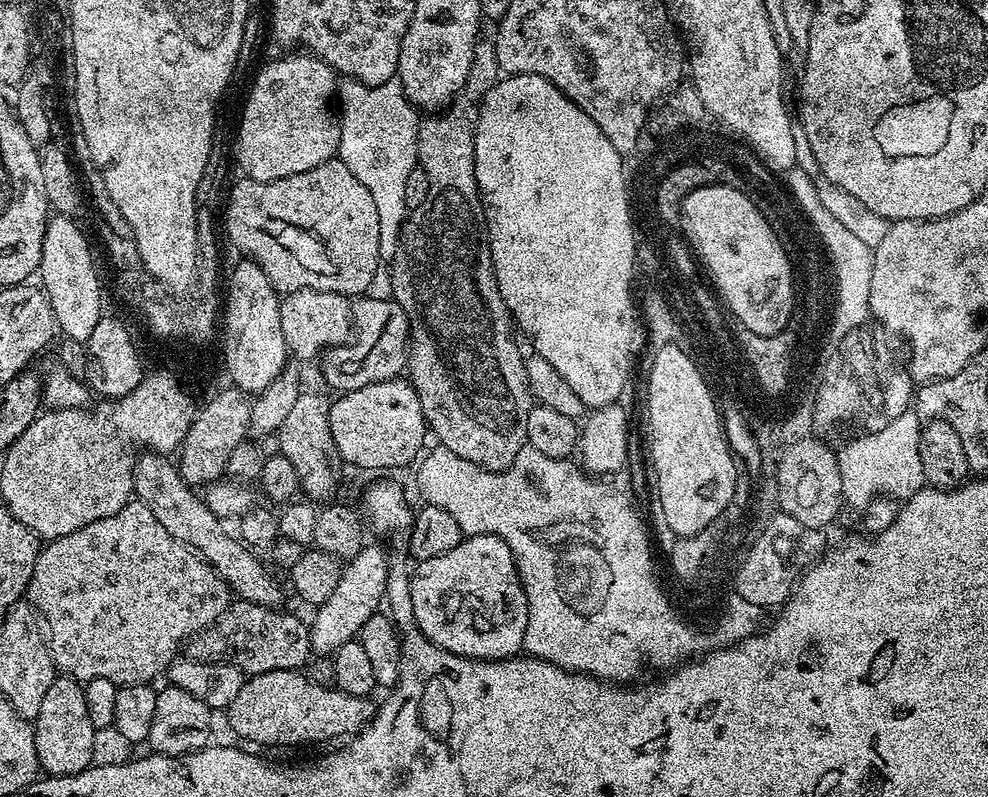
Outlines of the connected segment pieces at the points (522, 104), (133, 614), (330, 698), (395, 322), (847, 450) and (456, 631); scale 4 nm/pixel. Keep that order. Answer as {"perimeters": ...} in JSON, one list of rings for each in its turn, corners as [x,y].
{"perimeters":[[[[509,75],[496,81],[493,88],[484,95],[484,102],[480,105],[480,116],[476,119],[476,181],[480,187],[480,201],[484,207],[484,227],[488,229],[488,245],[494,262],[494,278],[498,282],[498,290],[502,294],[502,302],[506,302],[508,311],[517,329],[520,328],[528,335],[532,343],[531,351],[537,356],[546,358],[550,366],[572,389],[578,398],[582,398],[585,409],[595,410],[615,404],[624,392],[624,383],[632,372],[632,343],[636,340],[636,318],[638,322],[638,308],[632,305],[632,278],[630,268],[630,242],[628,218],[630,211],[624,193],[618,186],[618,165],[614,146],[594,126],[594,122],[581,108],[565,96],[560,89],[552,85],[549,80],[540,76]]],[[[135,498],[129,500],[126,506],[122,506],[122,510],[118,510],[118,514],[110,514],[110,518],[90,522],[90,526],[82,526],[78,530],[74,530],[74,534],[59,536],[57,540],[45,543],[40,549],[39,556],[36,557],[36,565],[28,583],[26,596],[46,625],[48,649],[52,651],[52,660],[63,675],[81,682],[90,678],[110,678],[110,682],[114,682],[118,686],[149,683],[159,664],[167,665],[181,651],[182,645],[188,637],[195,636],[197,632],[203,632],[204,629],[211,626],[230,603],[230,589],[217,574],[216,569],[211,568],[204,557],[193,552],[187,544],[174,538],[174,534],[167,532],[158,523],[158,518],[154,518],[154,514],[150,514],[150,510],[145,504]]],[[[291,668],[248,676],[226,709],[233,734],[252,744],[316,744],[335,736],[349,737],[372,719],[374,704],[369,697],[346,694],[335,686],[327,688],[304,674]]],[[[365,294],[350,304],[354,335],[350,342],[337,344],[319,357],[320,372],[324,380],[337,393],[353,392],[362,386],[383,380],[395,380],[405,371],[408,359],[408,319],[391,298]]],[[[914,410],[898,414],[886,426],[865,431],[864,436],[852,440],[844,449],[839,449],[836,461],[842,474],[844,499],[849,505],[864,510],[881,494],[889,497],[907,498],[925,487],[922,458],[918,458],[918,438],[922,422]]],[[[468,536],[461,540],[458,546],[454,546],[454,550],[446,550],[446,554],[438,554],[438,558],[426,558],[419,561],[411,569],[410,579],[412,581],[412,601],[414,602],[412,613],[416,619],[416,627],[420,629],[420,633],[427,640],[442,646],[442,650],[450,650],[454,654],[465,656],[471,660],[504,660],[507,656],[517,655],[523,649],[524,635],[528,625],[528,603],[520,575],[516,569],[516,563],[512,557],[512,551],[510,546],[506,546],[506,542],[502,542],[502,538],[497,536]]]]}

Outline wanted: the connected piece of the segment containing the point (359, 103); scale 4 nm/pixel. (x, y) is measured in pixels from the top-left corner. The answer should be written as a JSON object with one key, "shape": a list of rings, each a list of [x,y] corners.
{"shape":[[[344,78],[338,84],[338,119],[340,121],[340,150],[338,159],[370,190],[374,206],[378,206],[378,242],[381,261],[391,261],[396,243],[400,237],[400,228],[410,211],[406,206],[406,177],[410,170],[417,167],[416,129],[418,112],[406,98],[399,79],[393,78],[378,86],[364,84],[361,80]]]}

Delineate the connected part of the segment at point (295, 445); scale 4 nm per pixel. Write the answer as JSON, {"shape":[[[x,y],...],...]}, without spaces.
{"shape":[[[301,391],[298,402],[294,402],[294,407],[286,413],[286,422],[282,422],[278,433],[280,455],[290,458],[290,463],[298,474],[300,488],[316,502],[324,502],[333,497],[330,495],[340,484],[342,461],[338,446],[334,446],[334,434],[330,434],[331,409],[329,397],[324,397],[320,392]]]}

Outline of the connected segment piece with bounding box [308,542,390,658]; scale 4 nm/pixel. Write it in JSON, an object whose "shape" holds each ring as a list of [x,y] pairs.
{"shape":[[[372,542],[365,543],[363,550],[354,559],[347,561],[341,567],[338,586],[330,593],[330,598],[315,609],[316,617],[308,624],[308,638],[312,643],[312,651],[318,657],[331,657],[346,642],[357,639],[369,617],[375,615],[381,607],[386,578],[388,577],[389,553],[383,552]]]}

